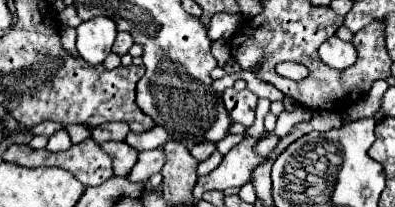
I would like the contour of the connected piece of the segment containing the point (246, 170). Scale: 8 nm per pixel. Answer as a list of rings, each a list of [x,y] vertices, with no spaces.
[[[261,133],[261,135],[257,135],[257,137],[249,137],[249,135],[247,135],[239,145],[235,145],[235,147],[223,157],[219,169],[213,173],[213,175],[219,175],[219,183],[215,183],[215,181],[209,183],[209,179],[213,179],[213,175],[211,175],[211,177],[207,175],[207,185],[209,185],[211,189],[221,189],[221,191],[225,191],[227,187],[243,187],[245,183],[249,183],[253,171],[257,169],[257,165],[261,165],[261,161],[265,159],[265,157],[261,157],[259,153],[255,153],[255,145],[257,145],[257,141],[259,141],[263,135],[265,135],[265,133]]]

